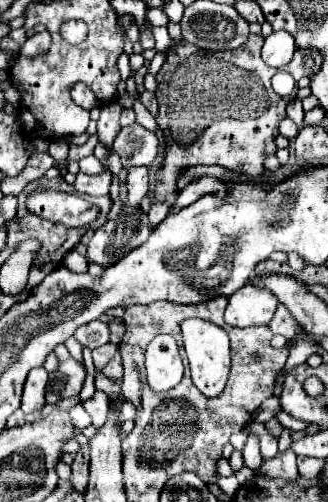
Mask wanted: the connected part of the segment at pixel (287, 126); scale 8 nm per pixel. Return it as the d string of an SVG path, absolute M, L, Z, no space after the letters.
M283 118L283 122L279 124L279 134L283 134L285 138L295 138L297 136L297 132L299 132L299 128L297 128L297 124L291 120L291 118Z

